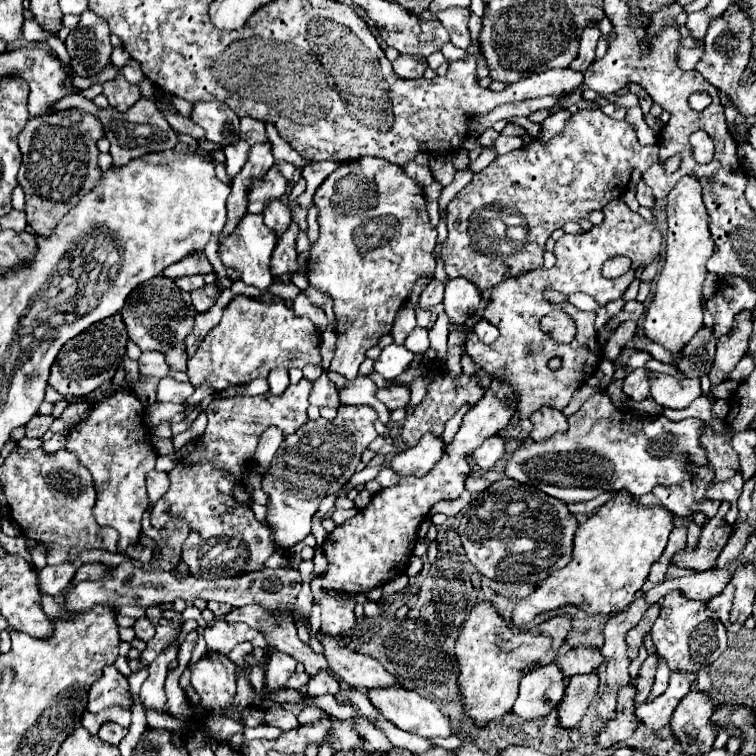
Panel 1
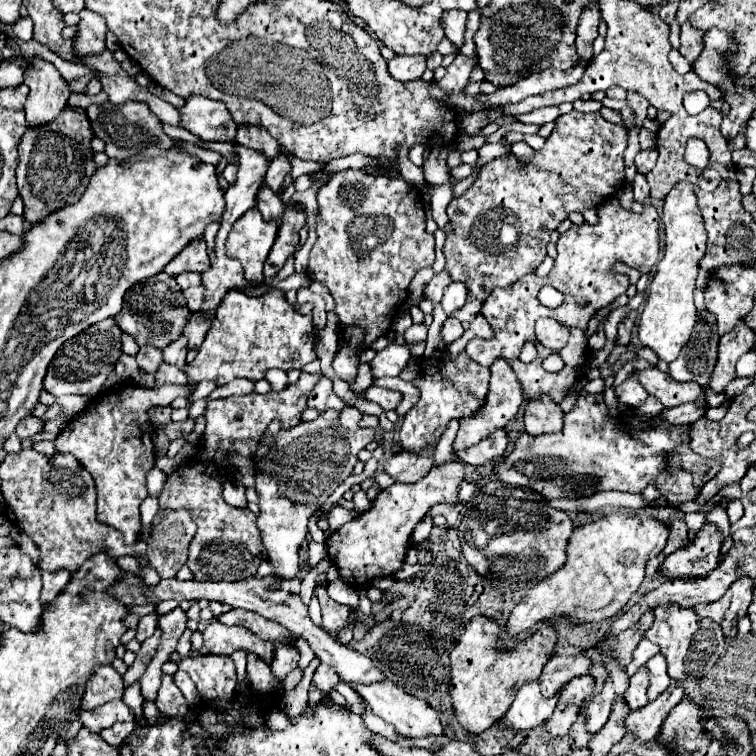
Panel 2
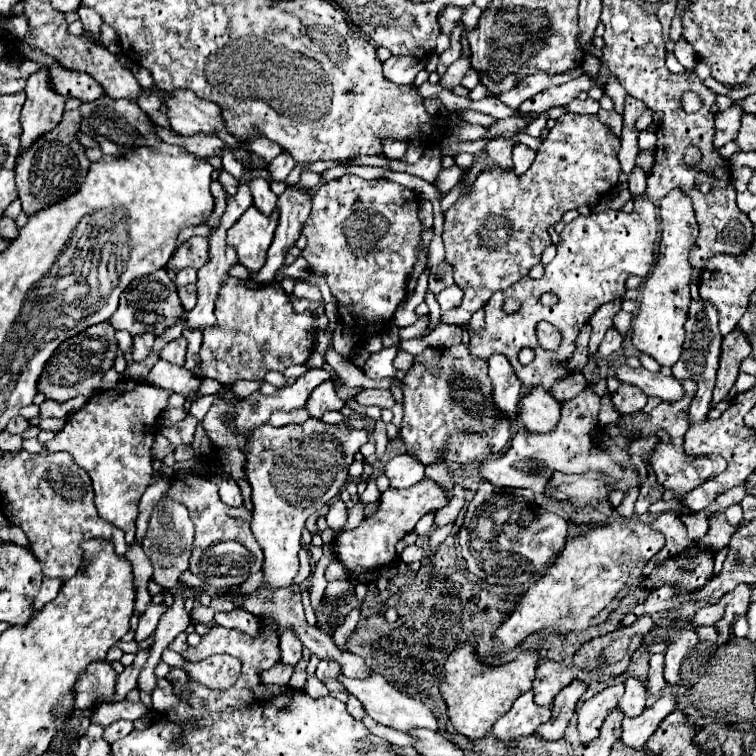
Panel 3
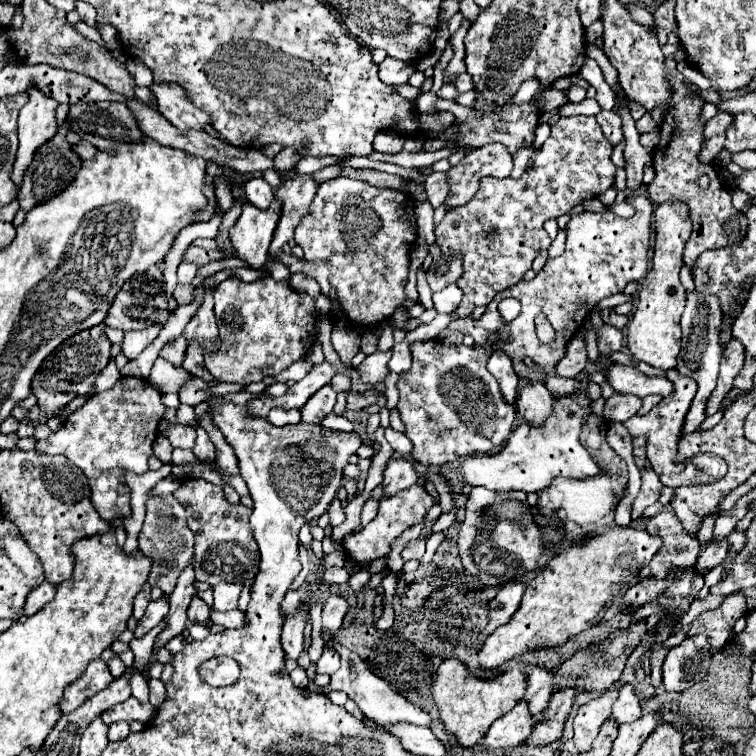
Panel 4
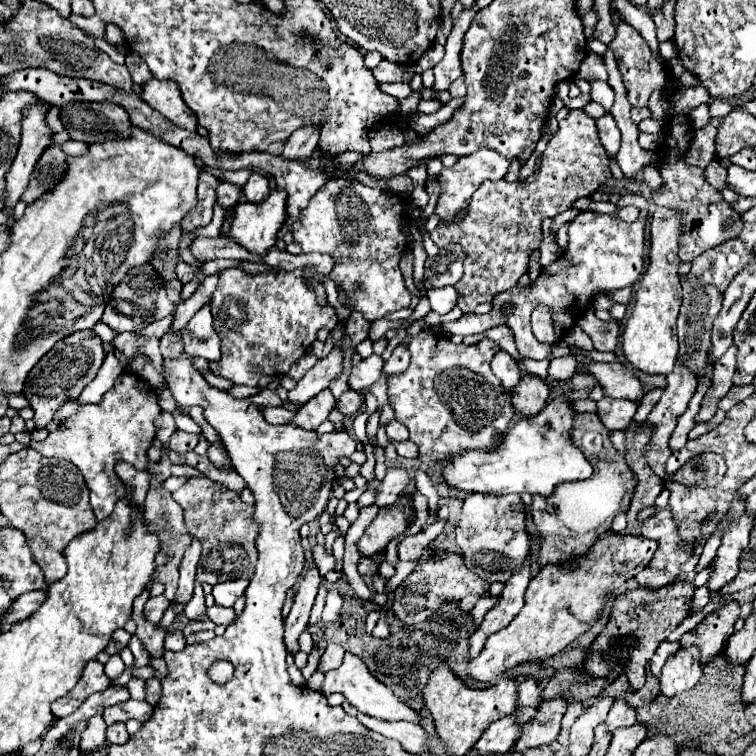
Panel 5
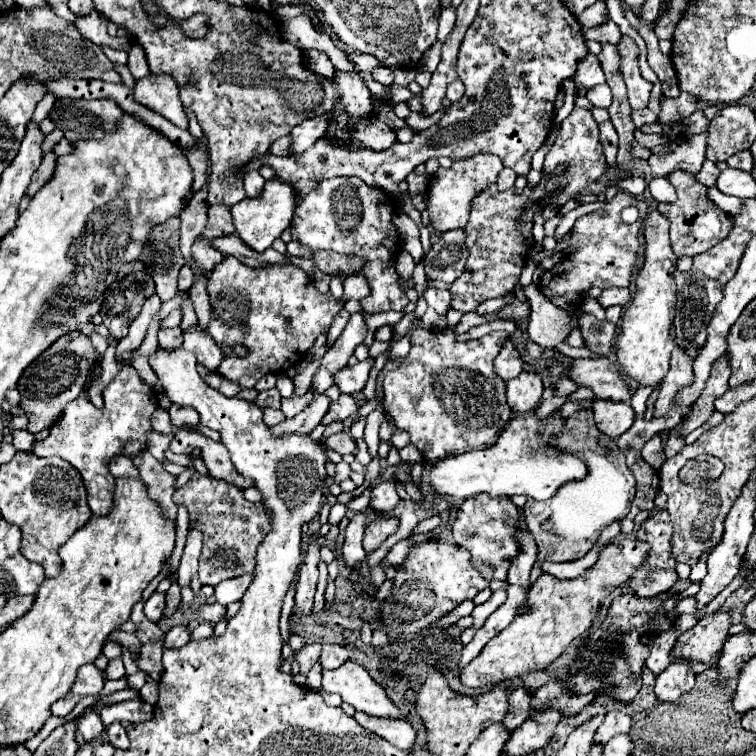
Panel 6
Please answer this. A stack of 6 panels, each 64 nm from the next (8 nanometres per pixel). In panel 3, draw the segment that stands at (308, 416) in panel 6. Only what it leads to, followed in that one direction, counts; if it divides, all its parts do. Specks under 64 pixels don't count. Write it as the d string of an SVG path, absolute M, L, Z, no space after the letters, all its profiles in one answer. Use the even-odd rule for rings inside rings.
M326 380L324 384L320 384L320 388L316 388L316 392L312 392L312 396L306 402L306 410L310 414L310 418L322 418L324 412L328 410L342 410L344 402L336 396L334 384L332 380Z

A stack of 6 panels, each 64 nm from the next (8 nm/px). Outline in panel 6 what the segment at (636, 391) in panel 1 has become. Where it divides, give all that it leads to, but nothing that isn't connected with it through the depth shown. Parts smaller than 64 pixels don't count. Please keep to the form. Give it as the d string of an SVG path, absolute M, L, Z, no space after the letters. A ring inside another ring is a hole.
M594 400L592 404L594 420L600 432L608 438L622 436L634 422L632 406L626 402L608 402L608 400Z

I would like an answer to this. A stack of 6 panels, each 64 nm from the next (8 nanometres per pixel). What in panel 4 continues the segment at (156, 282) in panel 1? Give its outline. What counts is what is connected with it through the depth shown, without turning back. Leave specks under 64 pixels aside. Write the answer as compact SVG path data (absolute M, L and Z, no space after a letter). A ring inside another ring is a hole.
M152 266L146 272L134 274L130 280L124 282L122 290L116 294L116 298L108 310L108 316L104 318L104 324L126 332L126 330L142 330L156 322L166 322L168 318L170 318L170 312L166 310L166 300L164 300L162 270L158 266Z

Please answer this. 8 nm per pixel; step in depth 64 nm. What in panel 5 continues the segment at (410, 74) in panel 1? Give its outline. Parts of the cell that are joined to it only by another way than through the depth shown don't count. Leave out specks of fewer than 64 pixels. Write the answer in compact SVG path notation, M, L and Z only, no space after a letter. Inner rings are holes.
M382 60L380 66L372 70L372 74L378 82L400 82L402 80L402 68L398 64L392 64L386 60Z

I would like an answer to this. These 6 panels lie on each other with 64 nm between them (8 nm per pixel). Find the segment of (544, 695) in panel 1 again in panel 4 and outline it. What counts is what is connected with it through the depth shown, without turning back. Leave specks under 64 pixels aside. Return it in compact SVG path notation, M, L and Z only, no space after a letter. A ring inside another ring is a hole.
M518 702L514 710L510 710L508 714L498 718L490 726L490 730L480 740L480 746L488 748L488 750L490 748L504 750L510 746L518 746L520 742L524 742L528 732L532 732L532 724L536 724L536 720L540 720L540 718L532 718L528 714L526 704Z

